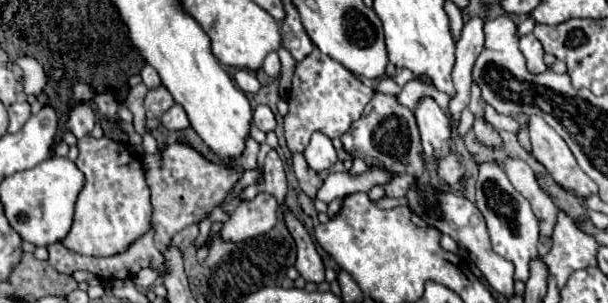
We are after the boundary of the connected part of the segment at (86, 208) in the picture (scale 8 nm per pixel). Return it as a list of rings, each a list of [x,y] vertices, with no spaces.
[[[86,135],[78,141],[78,149],[80,155],[76,159],[76,167],[86,175],[86,185],[76,201],[72,229],[62,243],[80,255],[92,257],[124,253],[150,229],[152,219],[150,189],[146,185],[142,157],[132,153],[130,145],[112,141],[108,137],[94,139],[92,135]]]

